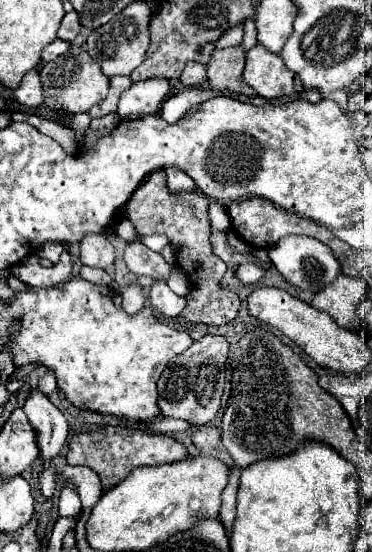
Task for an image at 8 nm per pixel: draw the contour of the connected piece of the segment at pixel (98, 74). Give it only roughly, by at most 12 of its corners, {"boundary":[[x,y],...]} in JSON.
{"boundary":[[77,44],[39,68],[45,106],[87,112],[109,78]]}

